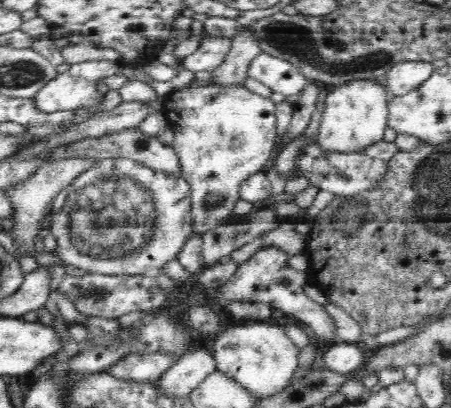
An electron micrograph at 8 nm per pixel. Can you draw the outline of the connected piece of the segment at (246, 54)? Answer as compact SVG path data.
M246 28L240 29L231 41L232 46L224 62L212 70L211 84L242 85L248 77L250 62L263 51L258 39Z

